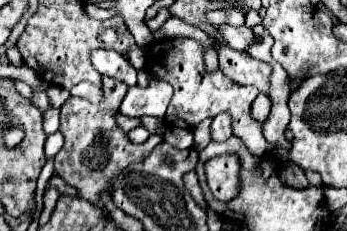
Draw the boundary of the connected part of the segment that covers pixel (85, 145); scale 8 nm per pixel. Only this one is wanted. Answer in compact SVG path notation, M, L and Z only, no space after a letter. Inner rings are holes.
M103 77L105 101L101 105L92 104L83 97L70 96L63 103L60 110L59 131L65 137L65 145L55 155L55 173L59 177L63 177L69 185L77 187L81 191L79 197L83 197L83 199L87 199L87 201L91 201L99 207L103 207L103 205L99 203L97 195L101 191L109 191L109 181L121 169L125 169L129 163L141 161L153 149L153 145L157 145L157 141L147 141L143 145L133 145L127 139L127 135L117 127L113 115L119 111L119 103L123 101L127 89L129 87L125 83L121 83L117 79L111 79L111 77ZM85 165L93 165L93 171L83 171Z

